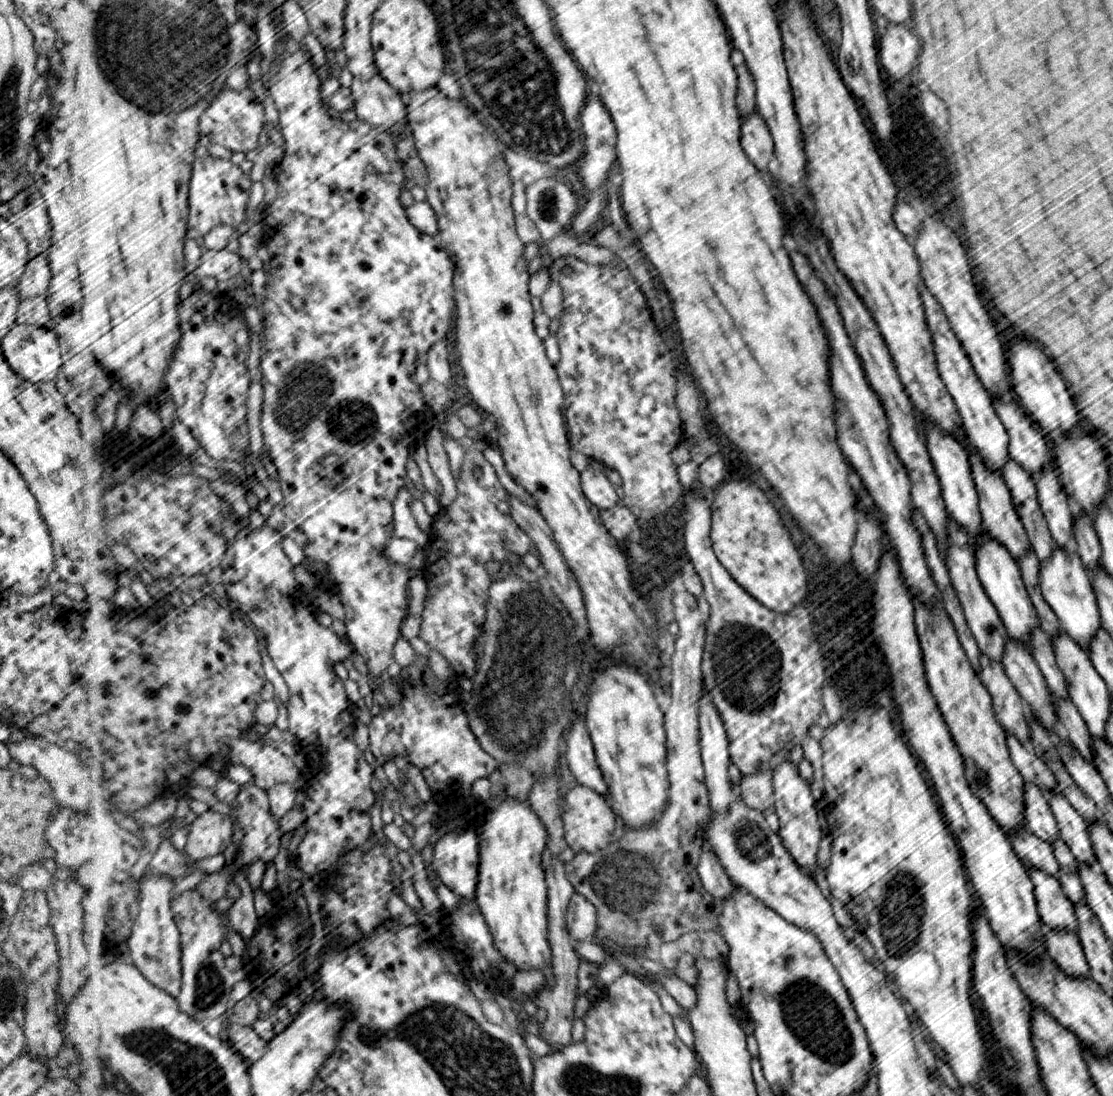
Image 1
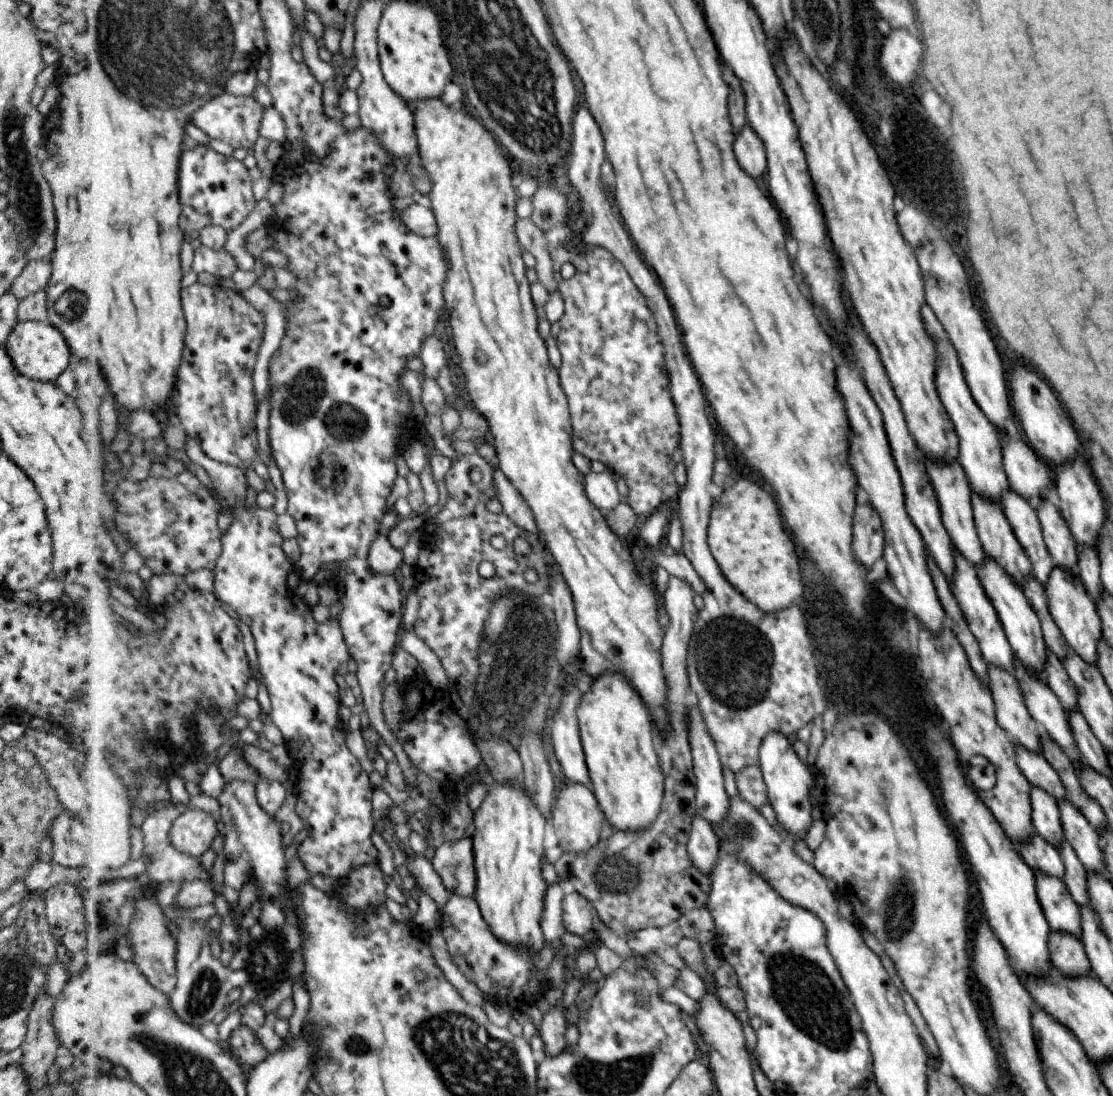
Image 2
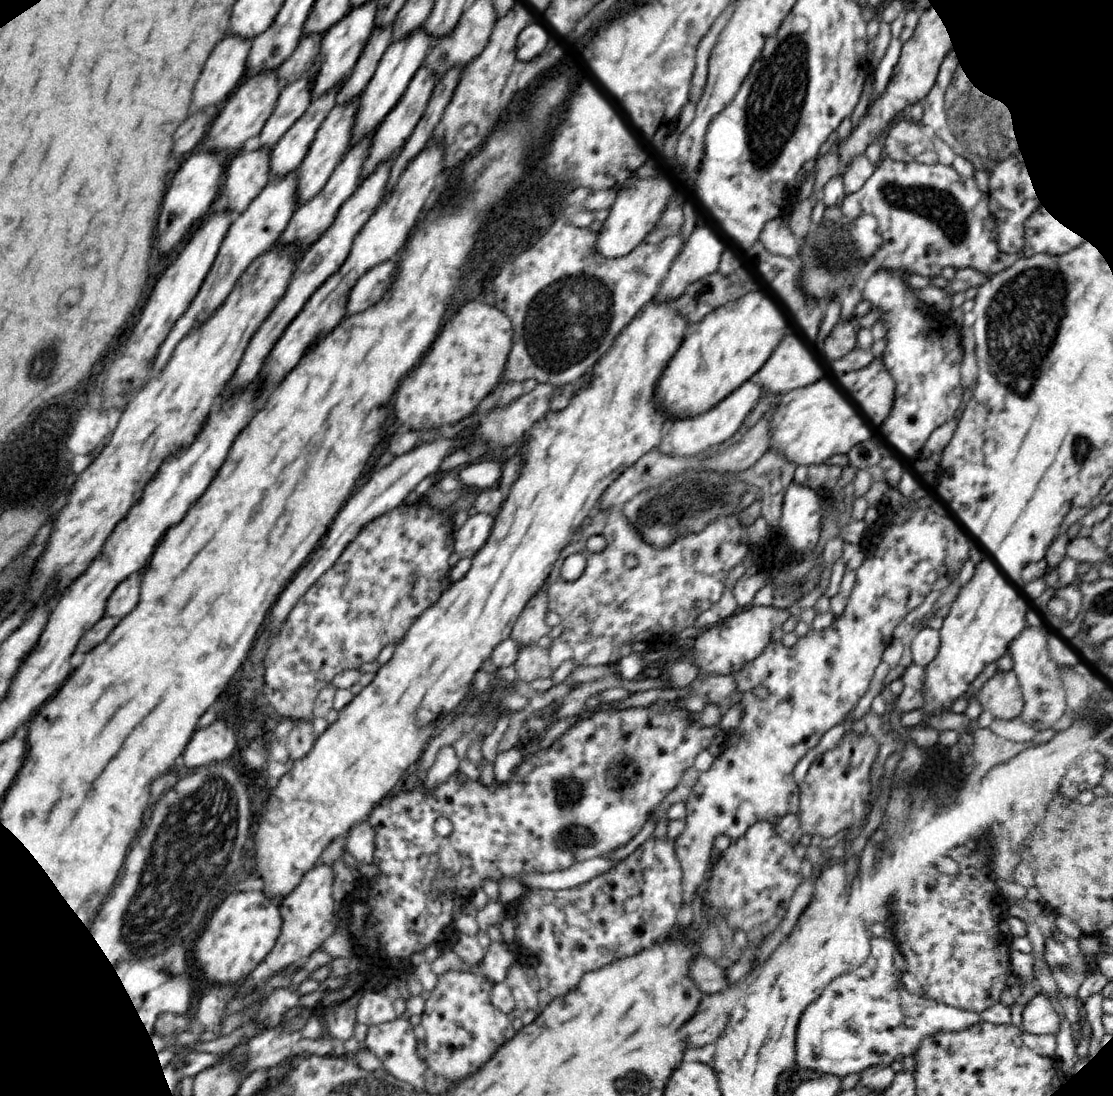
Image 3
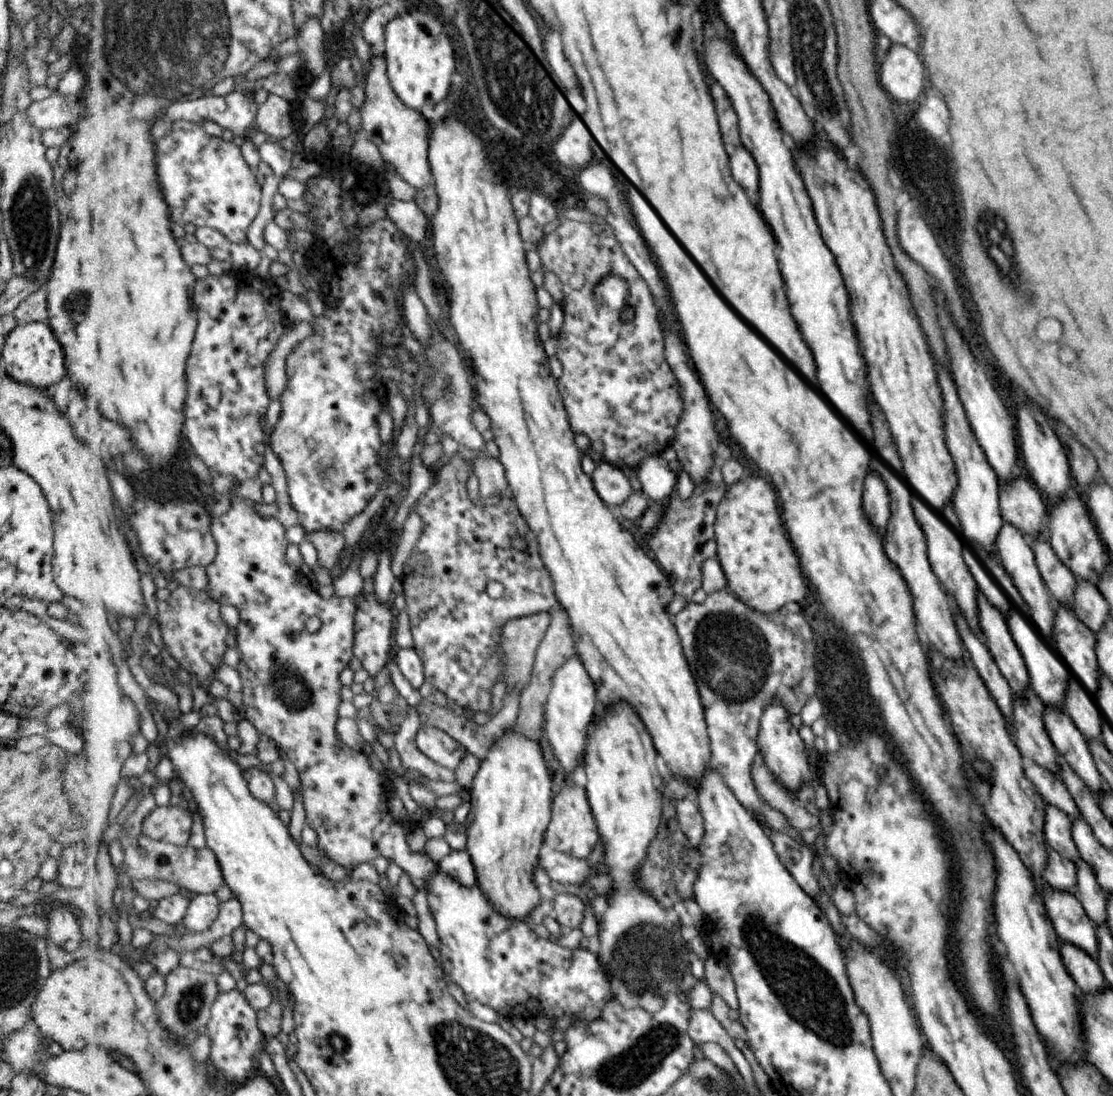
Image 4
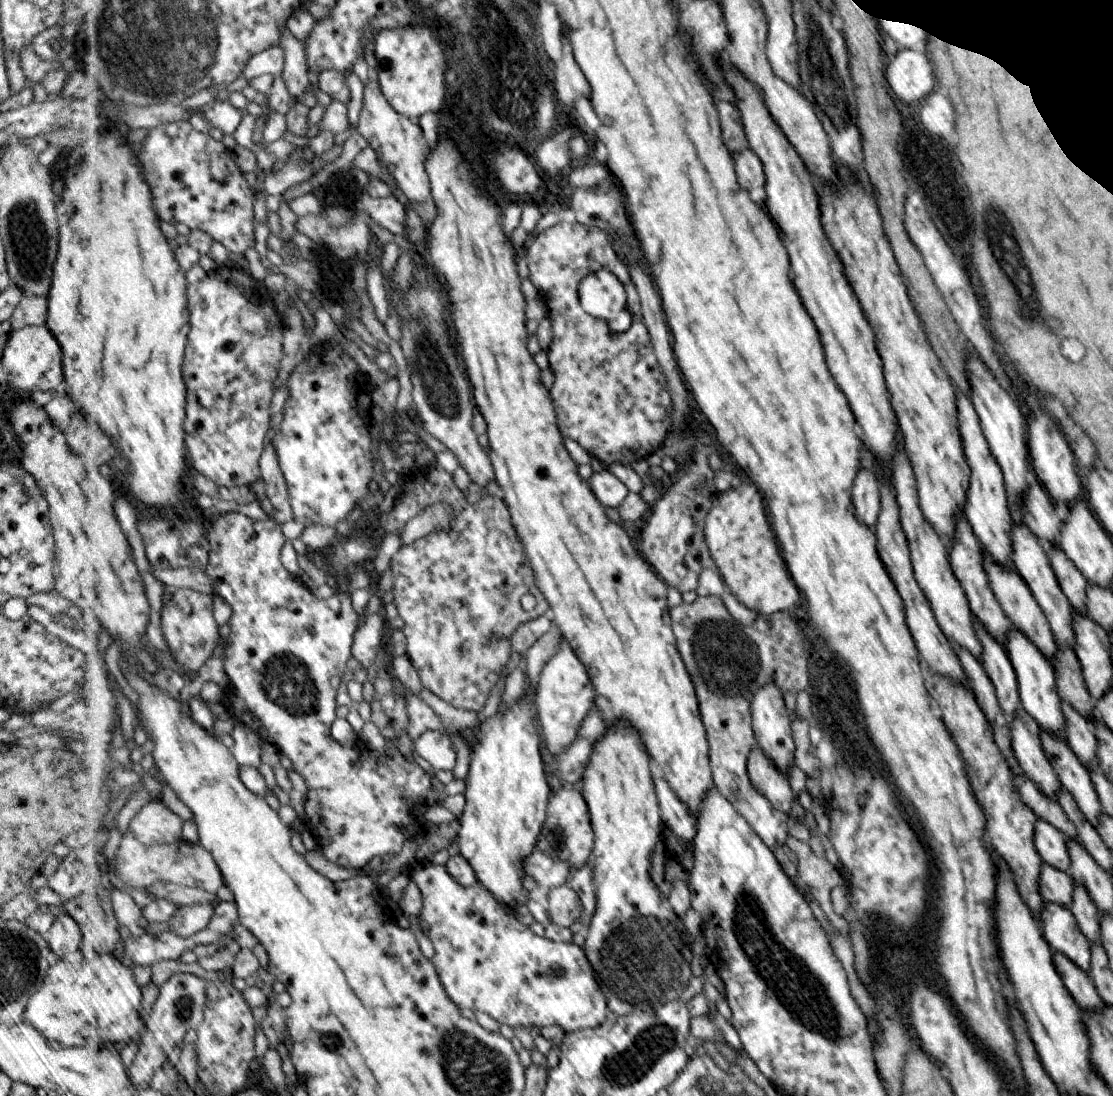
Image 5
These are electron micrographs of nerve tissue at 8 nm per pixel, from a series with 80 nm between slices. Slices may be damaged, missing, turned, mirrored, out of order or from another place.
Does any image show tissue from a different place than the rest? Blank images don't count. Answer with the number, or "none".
none

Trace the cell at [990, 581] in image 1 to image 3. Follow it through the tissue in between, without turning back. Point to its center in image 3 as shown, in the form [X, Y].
[405, 56]

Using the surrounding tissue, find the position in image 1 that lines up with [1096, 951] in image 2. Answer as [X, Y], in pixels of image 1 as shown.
[1096, 961]

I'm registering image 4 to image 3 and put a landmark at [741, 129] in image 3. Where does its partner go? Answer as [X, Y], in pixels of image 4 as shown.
[805, 945]

